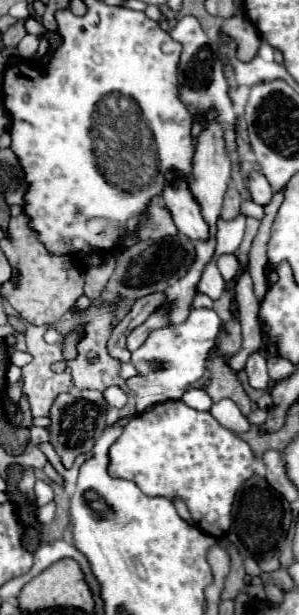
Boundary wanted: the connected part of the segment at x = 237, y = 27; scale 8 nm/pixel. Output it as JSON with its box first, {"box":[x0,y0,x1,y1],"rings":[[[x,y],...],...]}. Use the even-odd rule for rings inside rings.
{"box":[220,16,262,62],"rings":[[[246,16],[226,18],[220,24],[220,30],[228,32],[228,36],[232,36],[232,40],[236,40],[236,44],[238,44],[236,58],[238,60],[250,62],[256,56],[256,52],[258,52],[258,48],[262,44],[262,38],[260,38],[256,26]]]}

